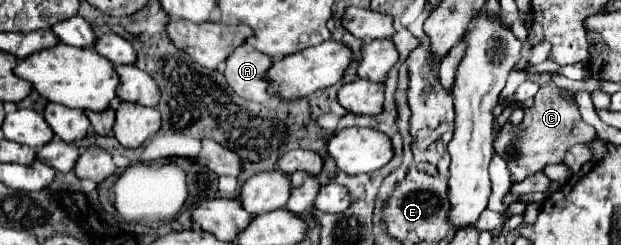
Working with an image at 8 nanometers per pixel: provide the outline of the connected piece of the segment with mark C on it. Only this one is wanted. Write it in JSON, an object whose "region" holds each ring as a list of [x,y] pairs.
{"region":[[[555,83],[543,85],[535,95],[533,105],[523,111],[525,111],[523,121],[519,125],[505,121],[499,139],[495,141],[495,149],[507,161],[515,183],[523,181],[529,175],[535,175],[547,165],[561,163],[565,153],[575,143],[589,143],[597,137],[597,131],[581,119],[581,113],[577,111],[575,95],[573,93],[565,95],[563,89],[559,89]]]}

